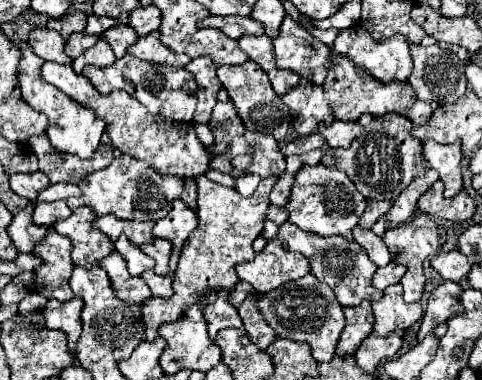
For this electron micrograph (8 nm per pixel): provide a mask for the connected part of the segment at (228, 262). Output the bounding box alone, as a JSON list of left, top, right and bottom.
[143,176,278,340]

